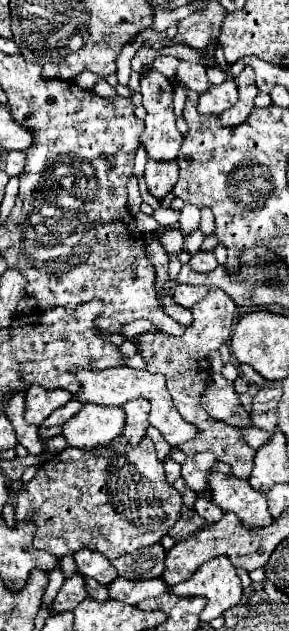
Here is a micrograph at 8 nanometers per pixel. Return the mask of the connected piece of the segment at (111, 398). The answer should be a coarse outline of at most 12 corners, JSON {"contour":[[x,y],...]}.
{"contour":[[78,369],[84,403],[124,405],[144,397],[149,423],[168,445],[200,435],[172,405],[164,375]]}

